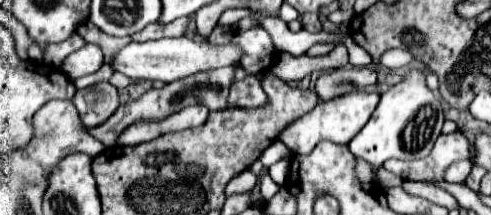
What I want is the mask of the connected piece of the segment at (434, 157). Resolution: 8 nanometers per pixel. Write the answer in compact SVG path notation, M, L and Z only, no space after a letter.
M456 130L452 134L442 134L432 152L422 160L388 160L384 168L402 180L422 180L422 182L444 182L444 172L458 160L470 160L472 144L468 138Z

